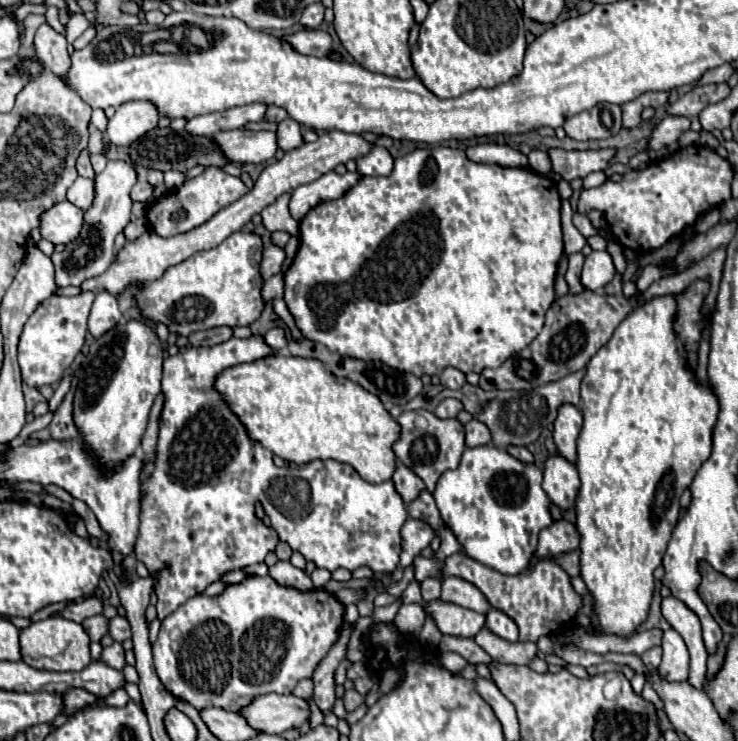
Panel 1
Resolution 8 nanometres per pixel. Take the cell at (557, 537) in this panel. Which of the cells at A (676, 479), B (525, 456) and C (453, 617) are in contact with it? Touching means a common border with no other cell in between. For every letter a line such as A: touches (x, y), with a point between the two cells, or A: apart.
A: touches (578, 535)
B: apart
C: apart

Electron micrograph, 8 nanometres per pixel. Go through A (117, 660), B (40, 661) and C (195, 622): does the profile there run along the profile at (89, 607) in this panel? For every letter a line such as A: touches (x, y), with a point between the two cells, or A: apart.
A: apart
B: touches (70, 619)
C: apart

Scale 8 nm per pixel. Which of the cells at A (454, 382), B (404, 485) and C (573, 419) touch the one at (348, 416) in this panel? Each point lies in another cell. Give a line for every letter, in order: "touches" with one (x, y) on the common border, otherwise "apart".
A: apart
B: touches (393, 471)
C: apart

